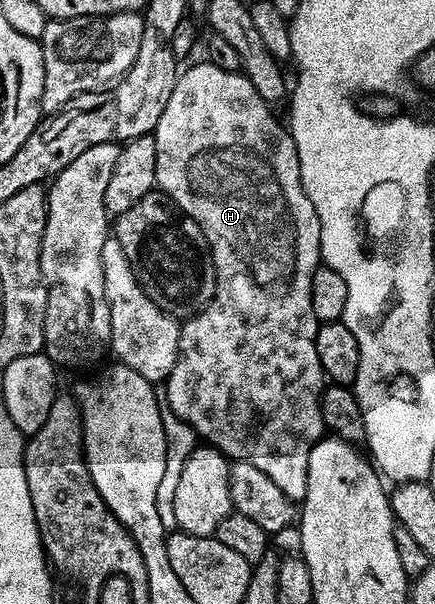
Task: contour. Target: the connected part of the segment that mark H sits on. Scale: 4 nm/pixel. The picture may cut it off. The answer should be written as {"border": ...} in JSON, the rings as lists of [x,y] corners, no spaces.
{"border":[[[207,63],[201,65],[192,65],[188,70],[181,72],[176,78],[176,86],[170,95],[170,99],[166,103],[166,107],[162,111],[162,119],[158,119],[154,130],[156,139],[156,184],[159,192],[167,193],[168,197],[174,204],[183,211],[190,219],[194,219],[194,223],[198,223],[198,227],[204,232],[204,238],[208,241],[208,249],[212,253],[212,262],[216,268],[216,290],[212,296],[212,302],[205,305],[203,309],[194,317],[187,318],[180,325],[180,342],[178,343],[178,359],[174,363],[174,371],[169,375],[166,382],[168,388],[168,398],[166,404],[172,409],[174,415],[186,422],[207,444],[214,449],[219,449],[225,457],[235,459],[237,461],[245,461],[254,467],[258,467],[258,471],[262,471],[262,475],[270,475],[270,479],[274,479],[274,483],[278,485],[293,501],[293,503],[303,502],[306,495],[306,483],[308,482],[308,464],[310,463],[310,451],[315,447],[317,441],[325,436],[326,430],[324,420],[322,419],[322,411],[320,410],[320,395],[326,388],[326,378],[322,371],[322,363],[318,363],[318,347],[316,346],[316,331],[318,322],[314,315],[314,307],[310,307],[310,283],[316,269],[321,268],[322,258],[320,256],[320,220],[318,219],[318,211],[314,207],[314,203],[310,203],[310,199],[306,195],[306,191],[302,187],[302,179],[300,178],[300,164],[298,163],[298,151],[296,144],[292,138],[291,132],[287,128],[284,129],[278,122],[272,118],[273,110],[262,99],[262,95],[258,95],[258,91],[254,91],[254,83],[250,83],[250,79],[244,76],[243,72],[222,71],[222,67],[214,67]]]}

